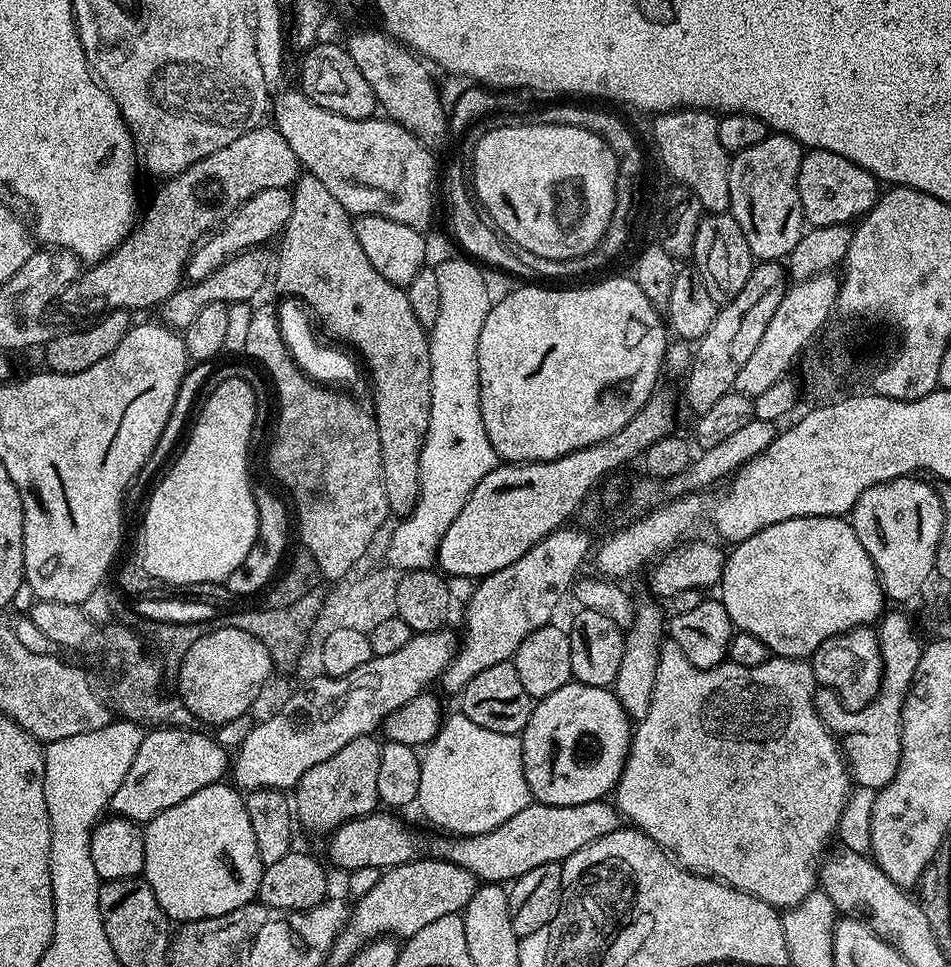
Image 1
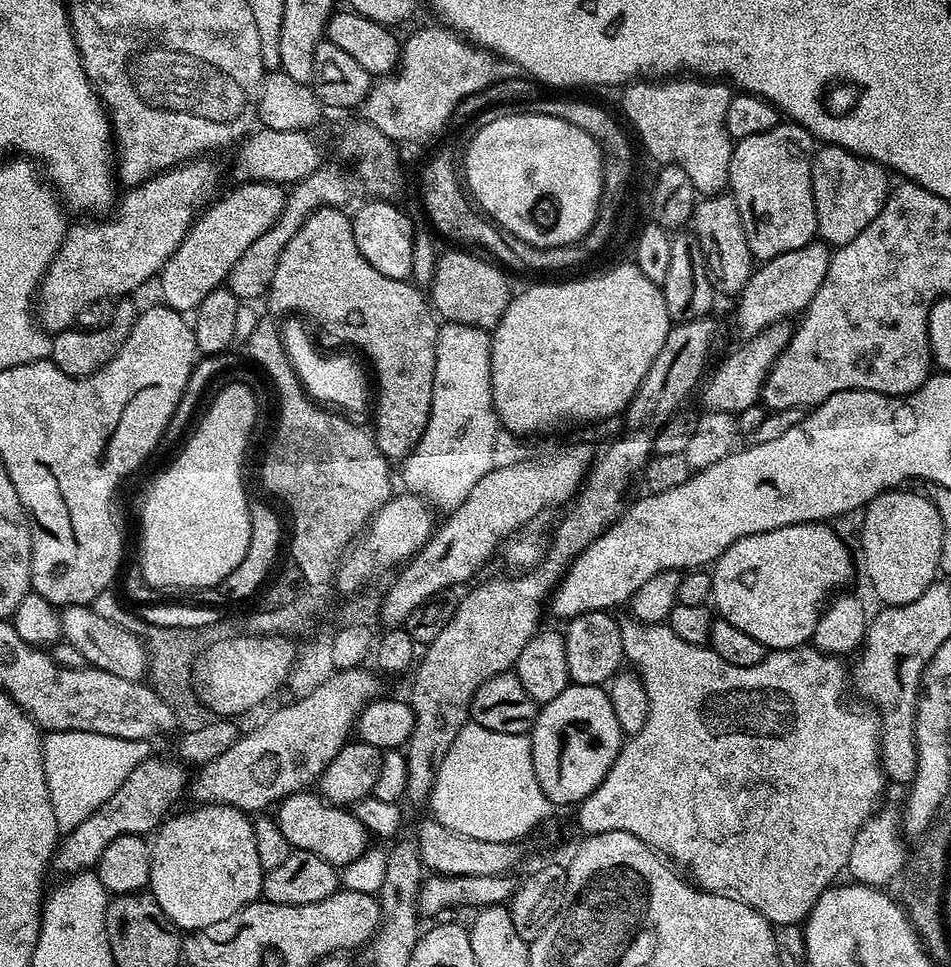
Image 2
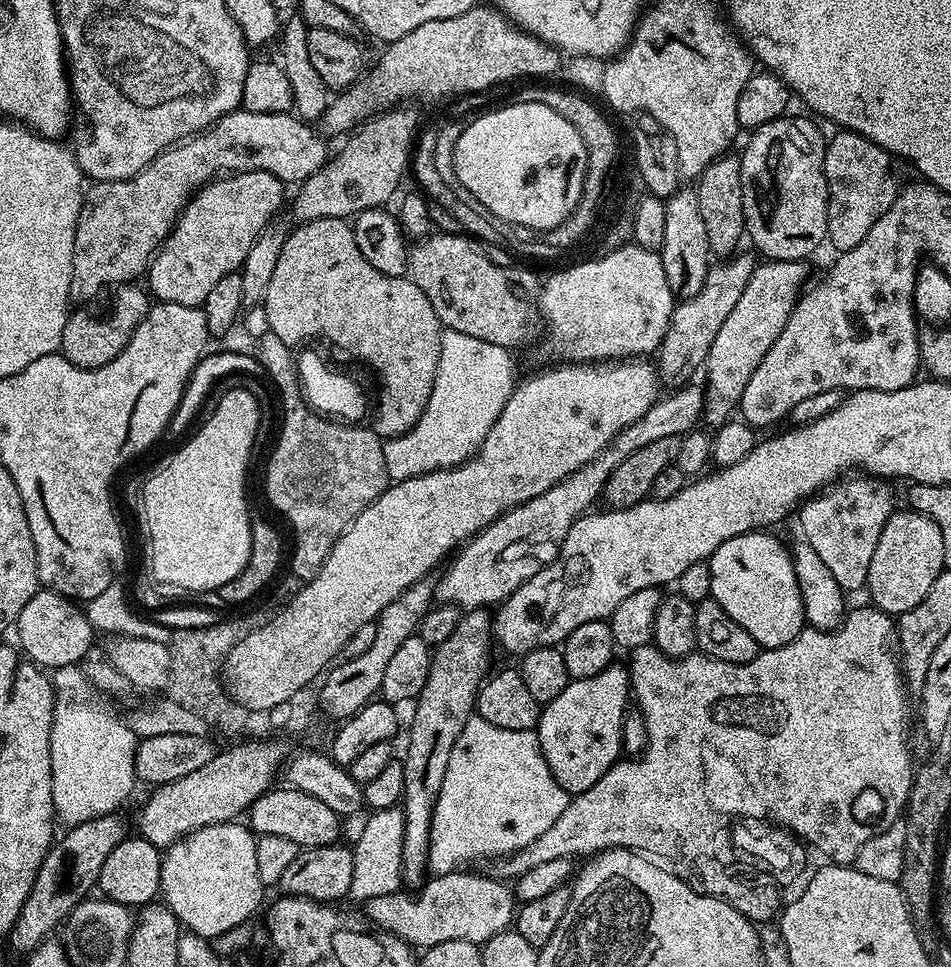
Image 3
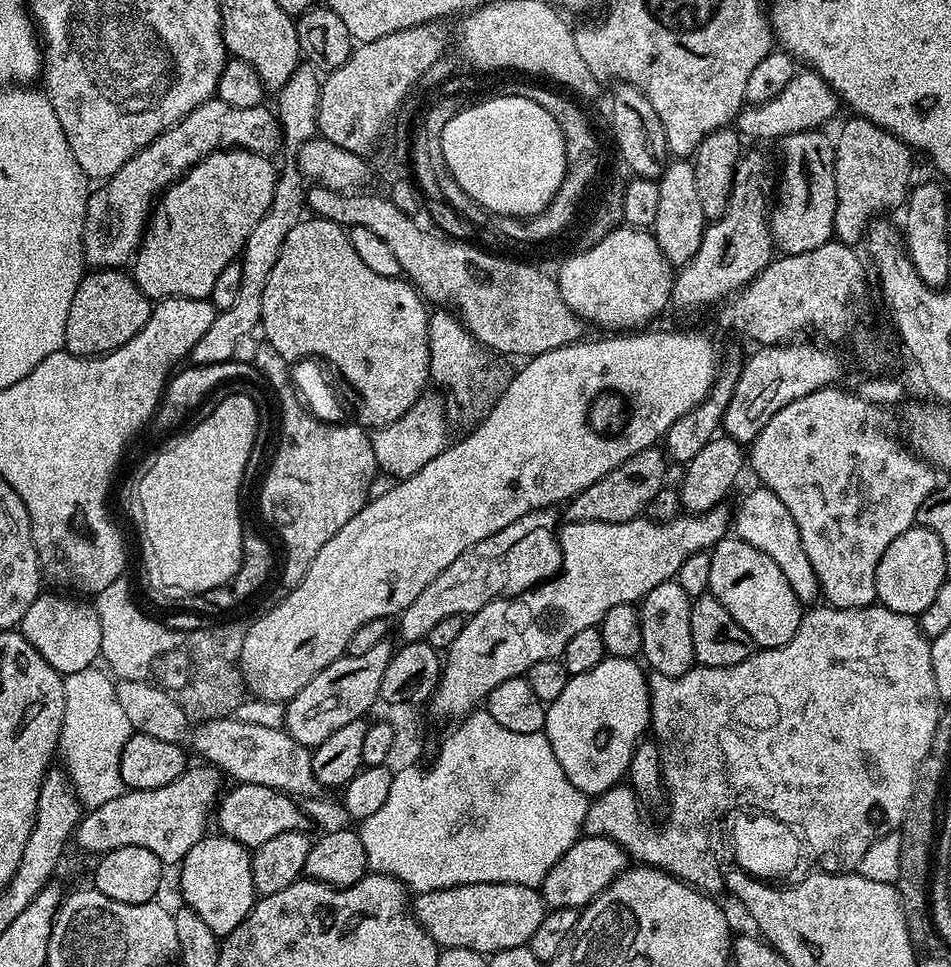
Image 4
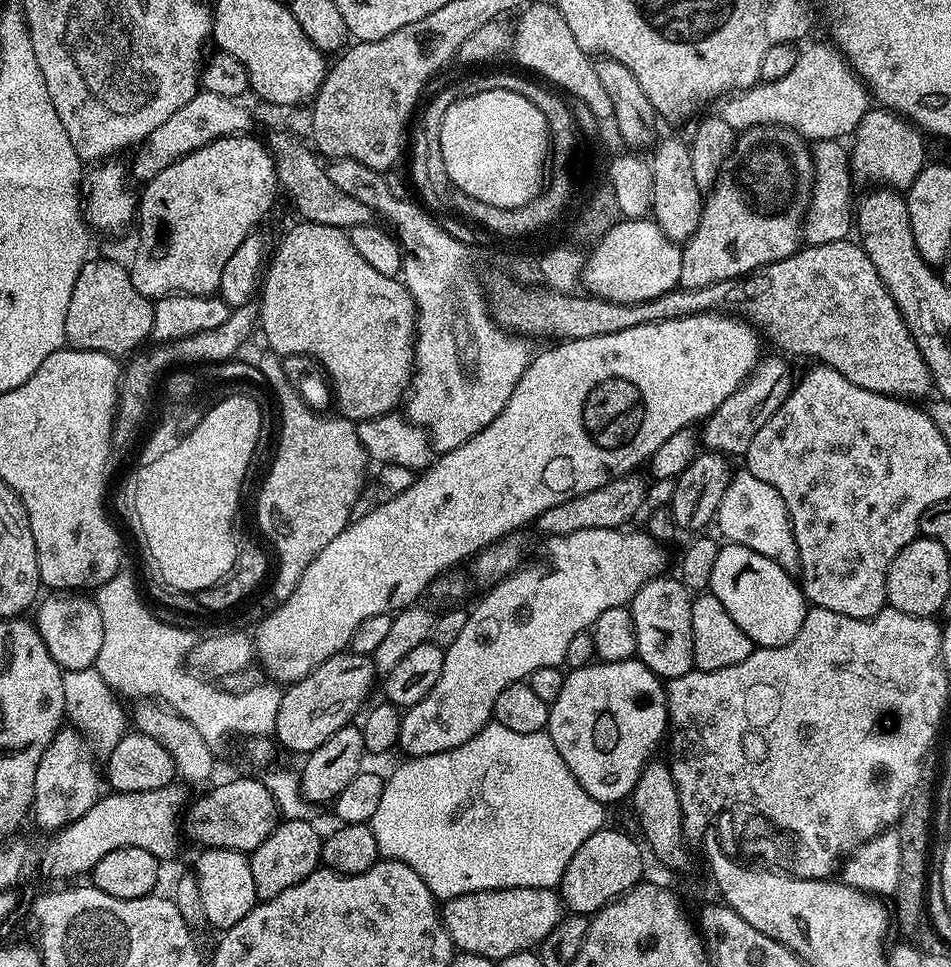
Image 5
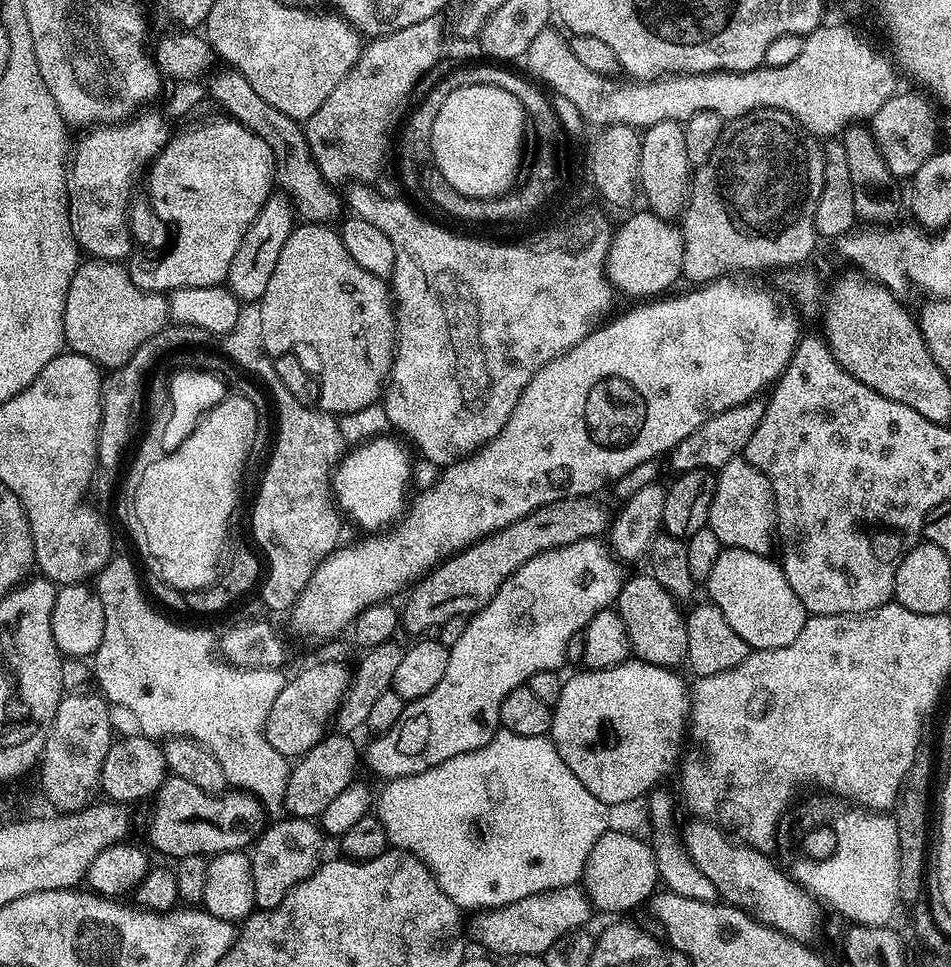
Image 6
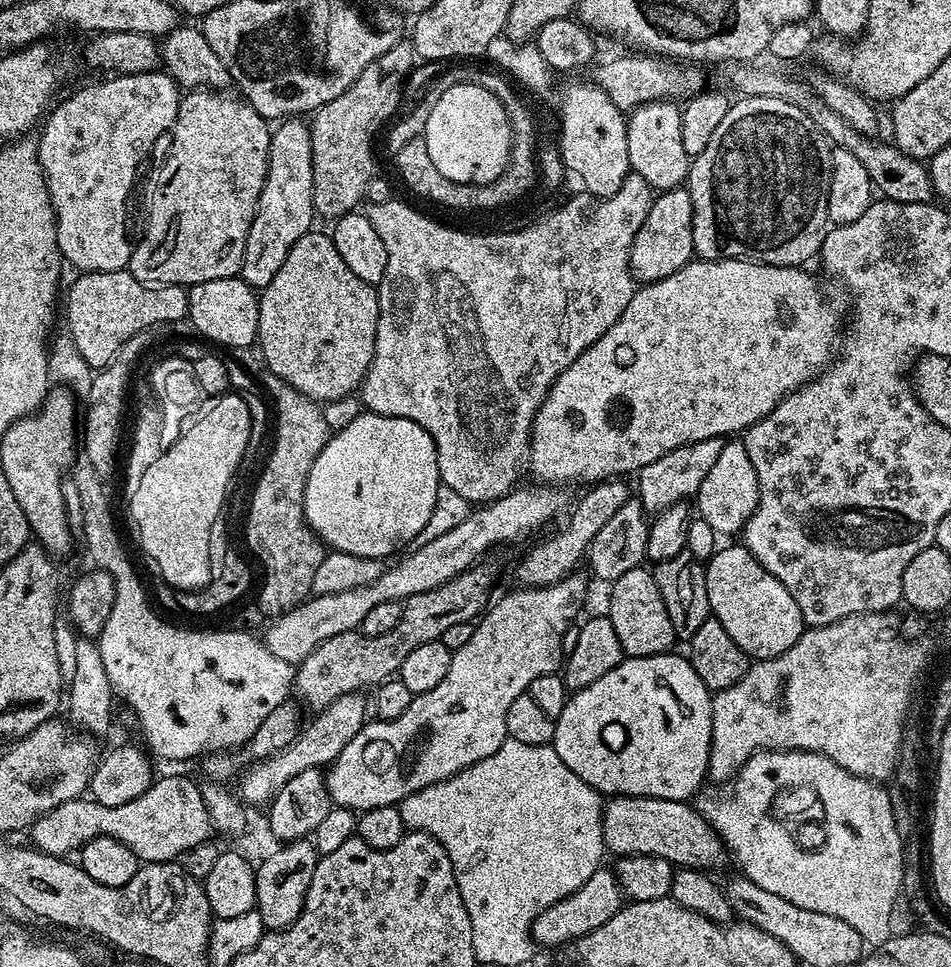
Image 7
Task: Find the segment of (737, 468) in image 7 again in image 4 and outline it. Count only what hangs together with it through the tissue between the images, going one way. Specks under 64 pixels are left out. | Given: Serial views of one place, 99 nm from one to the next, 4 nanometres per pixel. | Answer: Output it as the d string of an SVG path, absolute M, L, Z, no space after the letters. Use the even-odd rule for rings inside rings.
M756 486L756 489L741 502L740 509L734 512L734 532L739 539L754 546L754 550L762 550L762 554L778 562L778 570L786 574L786 582L790 582L790 590L794 590L801 605L812 606L821 599L820 583L815 576L814 567L806 556L794 518L786 506L782 506L782 498L778 498L769 488Z

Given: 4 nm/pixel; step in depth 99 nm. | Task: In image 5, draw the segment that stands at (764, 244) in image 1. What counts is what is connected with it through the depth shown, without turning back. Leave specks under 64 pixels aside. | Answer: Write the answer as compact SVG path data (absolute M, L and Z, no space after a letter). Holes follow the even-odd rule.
M840 140L815 141L816 185L812 187L812 201L808 207L808 213L804 215L803 239L808 244L825 244L826 242L847 240L853 231L852 176L854 177L854 169L850 163L849 149L843 148L842 145Z

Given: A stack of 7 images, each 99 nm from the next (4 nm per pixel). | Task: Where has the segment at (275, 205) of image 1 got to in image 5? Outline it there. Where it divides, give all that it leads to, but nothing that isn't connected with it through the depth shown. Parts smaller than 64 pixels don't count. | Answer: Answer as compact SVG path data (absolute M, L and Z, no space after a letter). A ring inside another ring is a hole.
M237 134L235 136L219 136L216 140L211 140L209 144L202 146L174 161L170 166L166 166L157 176L151 177L147 181L144 193L138 196L138 224L140 220L140 249L136 252L136 257L130 263L130 275L134 282L134 290L138 294L149 298L159 298L162 296L174 296L183 294L185 296L211 296L219 289L222 282L222 270L226 262L230 262L234 250L242 246L251 232L257 231L260 219L272 208L272 203L276 200L278 193L278 181L276 178L276 164L272 161L272 153L268 151L263 139L255 140L252 134Z

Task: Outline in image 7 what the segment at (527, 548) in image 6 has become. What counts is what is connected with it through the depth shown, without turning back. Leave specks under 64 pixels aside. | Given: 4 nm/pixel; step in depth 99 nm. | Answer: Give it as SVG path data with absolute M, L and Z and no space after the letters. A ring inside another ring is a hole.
M477 562L462 574L450 578L450 582L446 582L434 590L426 590L426 594L414 594L409 600L403 601L400 605L400 617L397 624L386 634L367 636L364 632L357 630L334 634L334 638L323 640L296 668L294 692L295 695L300 695L299 703L305 709L307 709L306 707L313 708L311 711L318 714L326 706L330 706L330 702L334 702L334 698L342 698L342 694L363 693L364 688L375 689L376 685L393 679L399 673L402 661L410 655L410 650L422 646L422 642L439 640L445 632L446 626L458 626L458 622L475 621L489 607L488 591L491 590L492 583L496 580L495 570L484 563Z

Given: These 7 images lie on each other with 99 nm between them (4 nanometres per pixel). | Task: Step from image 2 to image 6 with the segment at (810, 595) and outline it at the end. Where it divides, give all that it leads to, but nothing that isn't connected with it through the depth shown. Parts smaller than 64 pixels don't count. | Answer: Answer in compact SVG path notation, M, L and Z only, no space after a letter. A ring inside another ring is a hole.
M724 548L706 582L711 603L726 614L726 622L748 643L749 649L790 646L808 621L798 594L790 588L786 574L771 555L754 554L741 548Z

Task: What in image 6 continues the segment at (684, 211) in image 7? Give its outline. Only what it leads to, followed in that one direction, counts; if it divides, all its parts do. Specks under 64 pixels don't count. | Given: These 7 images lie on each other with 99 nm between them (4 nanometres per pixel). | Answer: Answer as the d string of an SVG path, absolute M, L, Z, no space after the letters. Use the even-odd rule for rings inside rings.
M643 210L632 216L624 225L615 229L608 254L608 277L613 289L636 298L656 298L667 293L668 288L682 276L684 234L671 219L657 216L651 210Z

